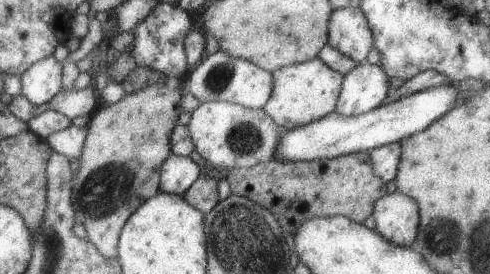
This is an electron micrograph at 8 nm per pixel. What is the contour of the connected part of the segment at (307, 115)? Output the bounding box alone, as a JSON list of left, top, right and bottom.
[262,58,344,130]

